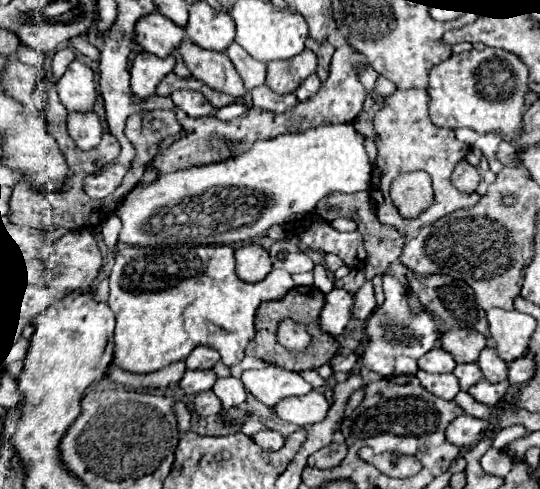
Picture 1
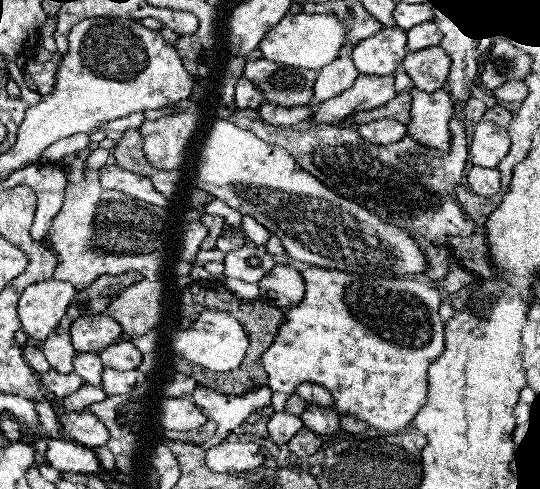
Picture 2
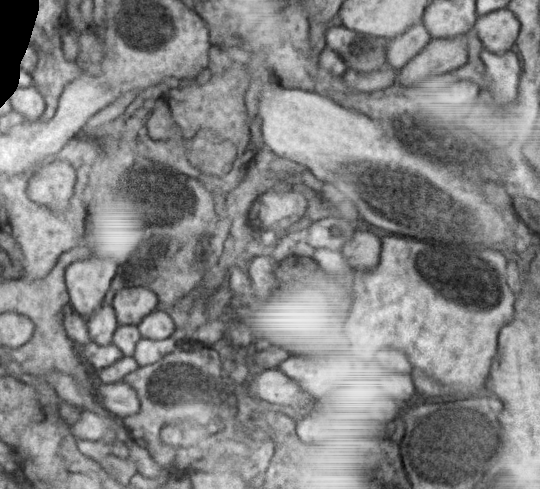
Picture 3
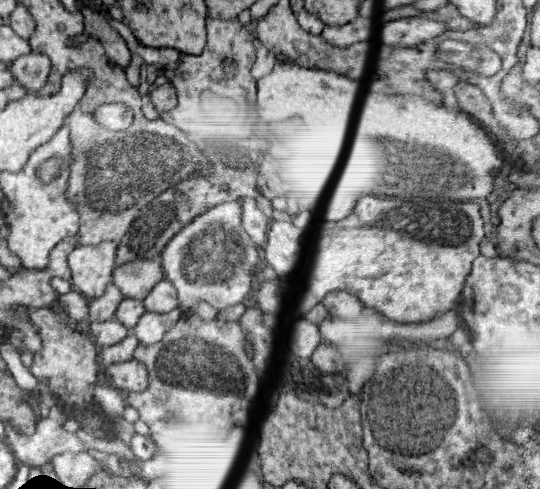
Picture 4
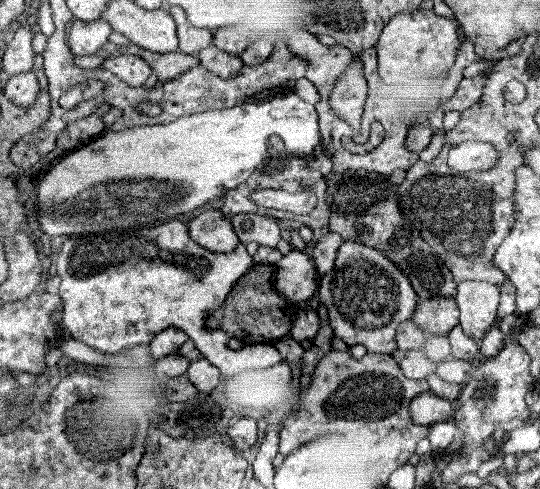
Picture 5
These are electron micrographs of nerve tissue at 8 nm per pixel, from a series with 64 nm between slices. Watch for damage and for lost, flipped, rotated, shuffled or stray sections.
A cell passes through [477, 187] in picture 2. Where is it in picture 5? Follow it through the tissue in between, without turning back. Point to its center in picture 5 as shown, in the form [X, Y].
[22, 89]

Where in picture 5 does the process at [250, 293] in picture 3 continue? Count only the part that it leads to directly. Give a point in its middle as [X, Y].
[325, 251]

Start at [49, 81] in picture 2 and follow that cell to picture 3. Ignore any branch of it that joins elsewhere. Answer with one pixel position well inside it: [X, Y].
[89, 56]

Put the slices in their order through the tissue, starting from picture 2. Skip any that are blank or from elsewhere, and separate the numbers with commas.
2, 3, 1, 4, 5

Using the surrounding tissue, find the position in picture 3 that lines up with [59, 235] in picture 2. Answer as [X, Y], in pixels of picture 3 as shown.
[100, 208]

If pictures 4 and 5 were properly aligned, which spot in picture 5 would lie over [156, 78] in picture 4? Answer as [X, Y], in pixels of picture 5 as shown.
[429, 115]

